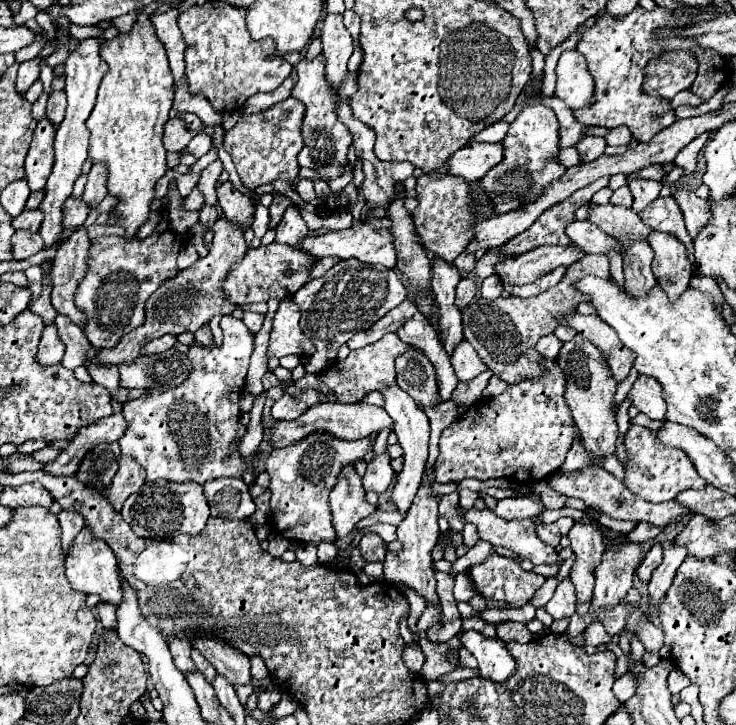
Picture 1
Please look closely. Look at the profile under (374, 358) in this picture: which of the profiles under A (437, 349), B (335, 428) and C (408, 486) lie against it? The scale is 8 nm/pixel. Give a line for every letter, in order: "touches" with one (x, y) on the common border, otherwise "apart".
A: touches (403, 341)
B: touches (349, 402)
C: touches (388, 386)

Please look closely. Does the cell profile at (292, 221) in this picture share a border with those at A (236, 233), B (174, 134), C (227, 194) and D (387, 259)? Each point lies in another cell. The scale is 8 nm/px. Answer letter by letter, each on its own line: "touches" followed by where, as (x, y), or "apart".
A: apart
B: apart
C: apart
D: touches (301, 238)

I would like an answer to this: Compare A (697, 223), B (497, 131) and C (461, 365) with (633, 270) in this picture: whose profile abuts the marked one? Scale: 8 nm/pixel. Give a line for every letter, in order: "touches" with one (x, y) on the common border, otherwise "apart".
A: apart
B: apart
C: apart

